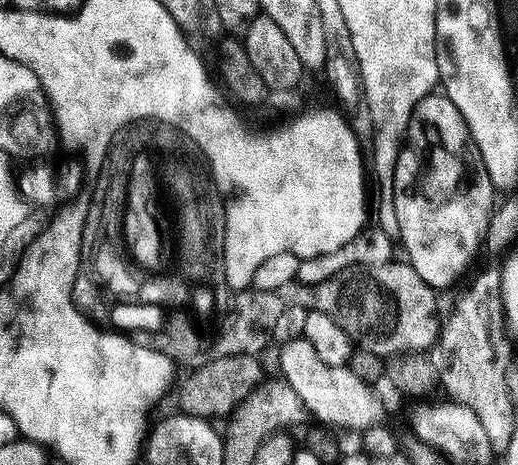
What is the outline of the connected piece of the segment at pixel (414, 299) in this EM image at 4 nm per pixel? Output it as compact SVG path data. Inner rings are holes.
M396 259L392 262L396 269L388 269L384 277L372 277L372 281L364 281L364 285L348 285L344 279L337 280L340 286L340 320L337 323L344 321L344 325L348 325L346 332L359 348L374 351L374 355L385 359L423 354L423 349L437 344L442 326L442 317L436 314L437 290L432 289L426 283L426 279L418 275L418 271L414 271L411 263L408 268L400 269L403 260Z

